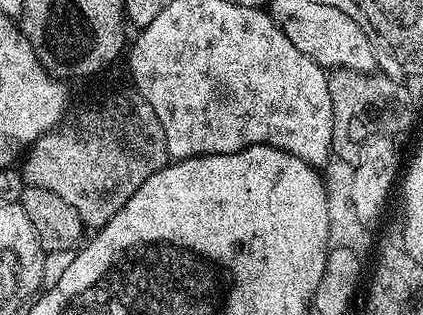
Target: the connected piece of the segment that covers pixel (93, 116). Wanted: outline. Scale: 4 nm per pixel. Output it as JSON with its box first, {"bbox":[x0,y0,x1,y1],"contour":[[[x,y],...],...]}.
{"bbox":[23,100,169,229],"contour":[[[120,100],[104,104],[101,109],[87,112],[80,124],[68,120],[65,125],[65,128],[53,127],[27,149],[26,159],[23,161],[24,180],[29,185],[58,194],[77,211],[82,224],[89,229],[103,228],[106,222],[114,218],[114,214],[124,209],[128,199],[138,190],[138,186],[142,186],[142,182],[146,182],[146,178],[150,178],[150,174],[162,170],[169,163],[162,122],[158,122],[158,114],[154,114],[152,108],[144,108],[144,100]]]}

